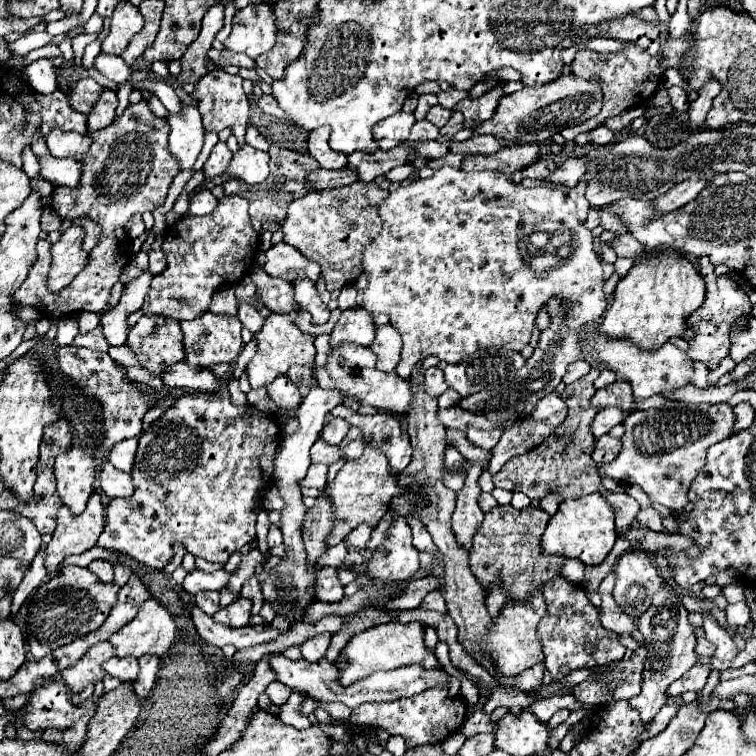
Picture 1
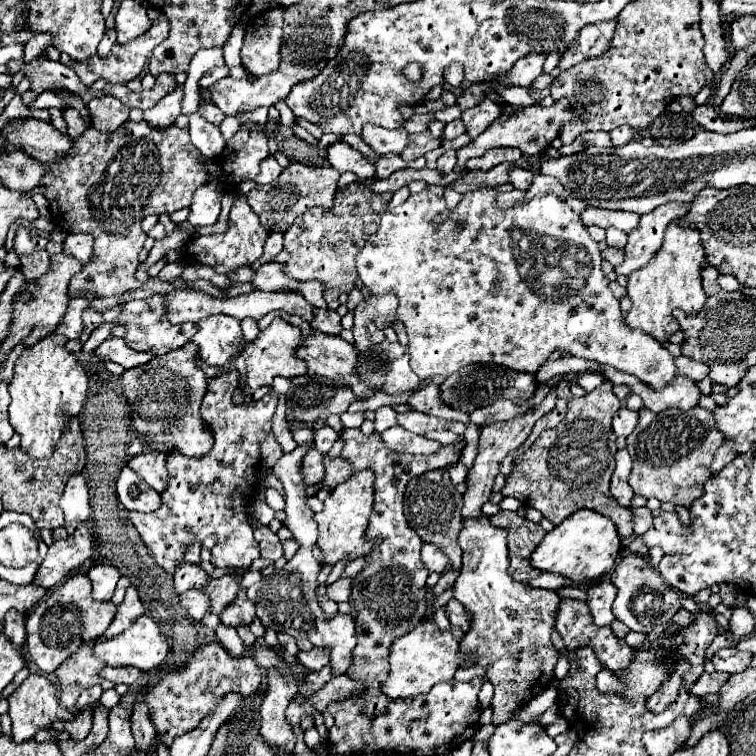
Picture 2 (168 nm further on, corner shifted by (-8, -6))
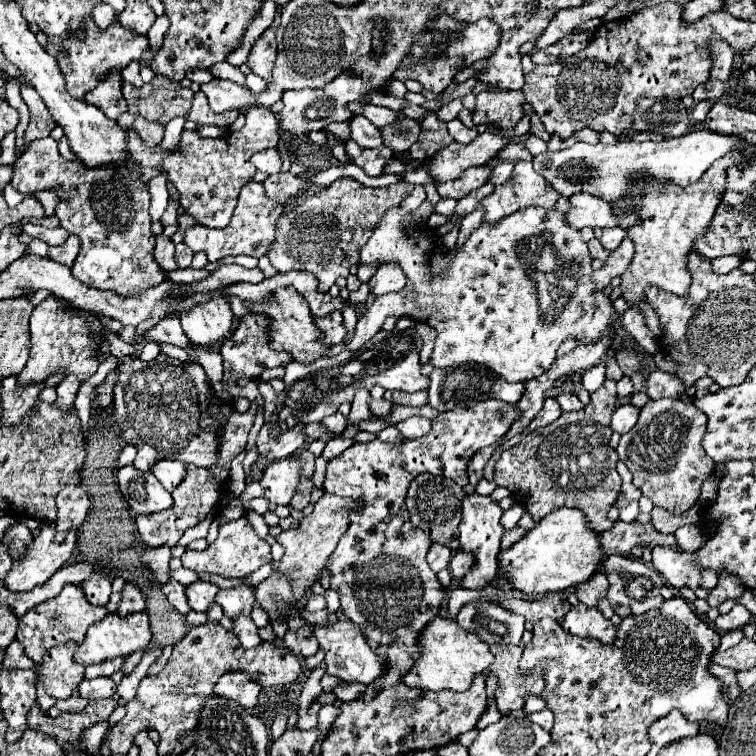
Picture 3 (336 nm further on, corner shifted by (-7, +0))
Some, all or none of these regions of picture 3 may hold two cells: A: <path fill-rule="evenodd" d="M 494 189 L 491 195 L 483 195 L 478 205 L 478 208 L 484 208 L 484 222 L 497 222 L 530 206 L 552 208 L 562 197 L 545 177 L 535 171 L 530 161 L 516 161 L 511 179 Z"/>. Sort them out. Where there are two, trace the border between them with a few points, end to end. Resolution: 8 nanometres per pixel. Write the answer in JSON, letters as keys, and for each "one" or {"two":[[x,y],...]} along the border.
{"A":"one"}

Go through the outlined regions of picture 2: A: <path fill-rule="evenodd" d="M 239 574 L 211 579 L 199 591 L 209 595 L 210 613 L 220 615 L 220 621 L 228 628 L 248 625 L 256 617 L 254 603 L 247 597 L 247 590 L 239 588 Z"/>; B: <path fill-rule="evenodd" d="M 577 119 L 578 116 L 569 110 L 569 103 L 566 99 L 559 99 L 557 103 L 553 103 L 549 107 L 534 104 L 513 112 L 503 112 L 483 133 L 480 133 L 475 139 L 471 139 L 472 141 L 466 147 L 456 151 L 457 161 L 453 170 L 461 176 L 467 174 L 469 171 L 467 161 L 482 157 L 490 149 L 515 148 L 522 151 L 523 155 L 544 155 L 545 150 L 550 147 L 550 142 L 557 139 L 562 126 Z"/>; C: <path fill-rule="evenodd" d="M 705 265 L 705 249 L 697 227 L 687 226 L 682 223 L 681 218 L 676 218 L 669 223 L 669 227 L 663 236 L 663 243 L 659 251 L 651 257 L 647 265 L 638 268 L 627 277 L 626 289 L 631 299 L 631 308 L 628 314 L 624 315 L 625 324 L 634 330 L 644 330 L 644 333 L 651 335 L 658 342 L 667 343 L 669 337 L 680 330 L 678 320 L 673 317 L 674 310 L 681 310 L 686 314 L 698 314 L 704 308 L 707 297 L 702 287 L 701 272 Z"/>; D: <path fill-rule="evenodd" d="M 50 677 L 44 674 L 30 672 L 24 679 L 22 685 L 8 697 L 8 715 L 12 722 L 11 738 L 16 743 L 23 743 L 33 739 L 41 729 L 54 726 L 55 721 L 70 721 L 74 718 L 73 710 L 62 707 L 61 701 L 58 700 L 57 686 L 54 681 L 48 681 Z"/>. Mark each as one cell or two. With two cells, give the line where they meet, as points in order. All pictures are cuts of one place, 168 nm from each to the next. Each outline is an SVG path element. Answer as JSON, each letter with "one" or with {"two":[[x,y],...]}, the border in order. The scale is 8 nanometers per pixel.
{"A":{"two":[[239,588],[236,596],[219,614]]},"B":"one","C":"one","D":"one"}

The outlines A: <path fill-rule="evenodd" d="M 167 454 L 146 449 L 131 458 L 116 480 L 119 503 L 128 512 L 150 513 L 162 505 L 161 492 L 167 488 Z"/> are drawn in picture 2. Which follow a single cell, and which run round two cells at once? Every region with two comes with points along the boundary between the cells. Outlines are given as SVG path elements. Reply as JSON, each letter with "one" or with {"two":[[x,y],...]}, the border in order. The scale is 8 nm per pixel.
{"A":{"two":[[127,465],[151,488],[160,493]]}}

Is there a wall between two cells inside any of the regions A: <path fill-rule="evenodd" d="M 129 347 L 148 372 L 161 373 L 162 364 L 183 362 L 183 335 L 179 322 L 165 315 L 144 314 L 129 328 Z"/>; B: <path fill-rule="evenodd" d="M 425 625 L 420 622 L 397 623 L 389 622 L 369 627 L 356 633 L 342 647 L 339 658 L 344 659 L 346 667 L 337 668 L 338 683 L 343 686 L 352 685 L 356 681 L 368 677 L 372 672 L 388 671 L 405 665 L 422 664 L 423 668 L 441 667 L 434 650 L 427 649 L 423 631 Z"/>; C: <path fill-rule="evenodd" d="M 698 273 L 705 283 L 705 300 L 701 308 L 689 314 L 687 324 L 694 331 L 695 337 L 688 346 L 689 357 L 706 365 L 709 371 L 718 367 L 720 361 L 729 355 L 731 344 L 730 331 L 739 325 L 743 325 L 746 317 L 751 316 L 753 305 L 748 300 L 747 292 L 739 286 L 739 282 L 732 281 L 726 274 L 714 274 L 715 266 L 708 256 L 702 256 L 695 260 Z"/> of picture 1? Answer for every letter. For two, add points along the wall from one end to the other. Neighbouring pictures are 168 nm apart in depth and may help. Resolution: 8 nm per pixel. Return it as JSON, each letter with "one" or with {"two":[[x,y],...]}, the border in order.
{"A":"one","B":"one","C":"one"}

